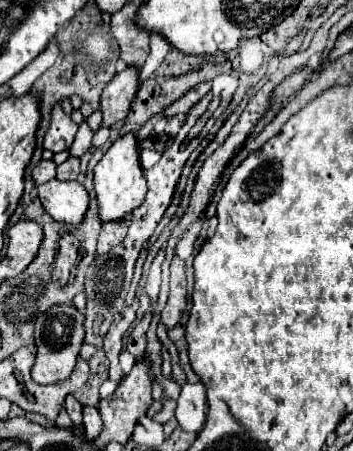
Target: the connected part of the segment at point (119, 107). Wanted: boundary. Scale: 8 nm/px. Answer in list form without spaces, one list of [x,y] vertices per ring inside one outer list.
[[[135,66],[125,68],[107,84],[101,96],[103,126],[113,126],[115,122],[127,116],[137,90],[139,90],[139,68]]]

